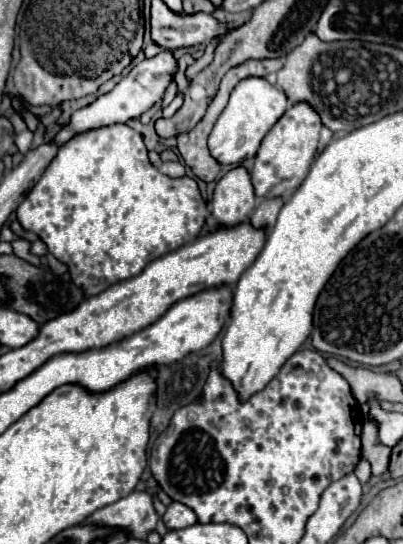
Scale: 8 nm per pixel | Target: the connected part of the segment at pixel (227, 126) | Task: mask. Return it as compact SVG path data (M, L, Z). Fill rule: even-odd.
M247 77L237 83L231 91L231 99L223 113L219 115L211 135L209 135L209 151L219 163L241 163L247 157L253 157L261 145L265 133L277 123L277 119L285 113L289 99L281 89L271 85L265 77Z

